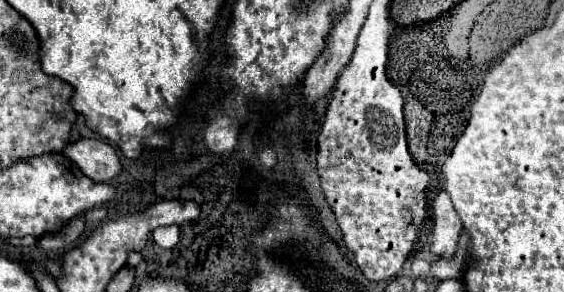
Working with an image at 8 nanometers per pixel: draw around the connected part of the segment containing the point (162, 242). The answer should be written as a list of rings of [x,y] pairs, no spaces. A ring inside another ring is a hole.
[[[168,225],[168,227],[158,227],[152,233],[152,239],[156,245],[160,245],[162,249],[172,249],[178,239],[180,239],[180,227],[178,225]]]

